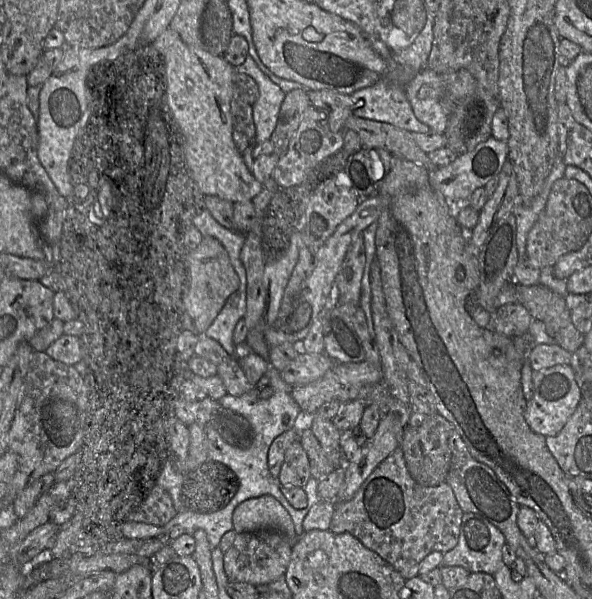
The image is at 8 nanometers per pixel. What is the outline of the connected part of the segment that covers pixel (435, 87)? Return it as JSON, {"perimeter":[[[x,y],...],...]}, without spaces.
{"perimeter":[[[426,67],[406,84],[405,91],[415,116],[434,132],[444,134],[449,114],[458,103],[474,93],[476,86],[475,78],[466,69],[440,74]]]}

